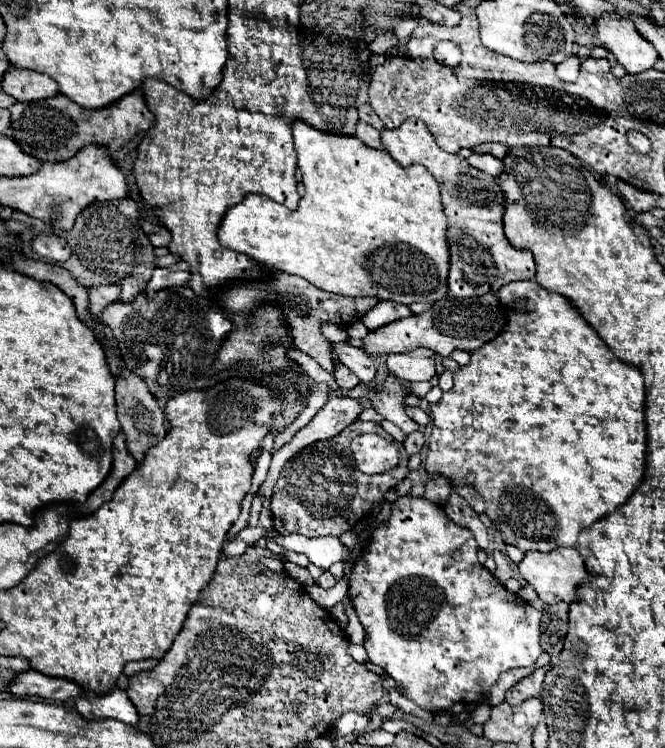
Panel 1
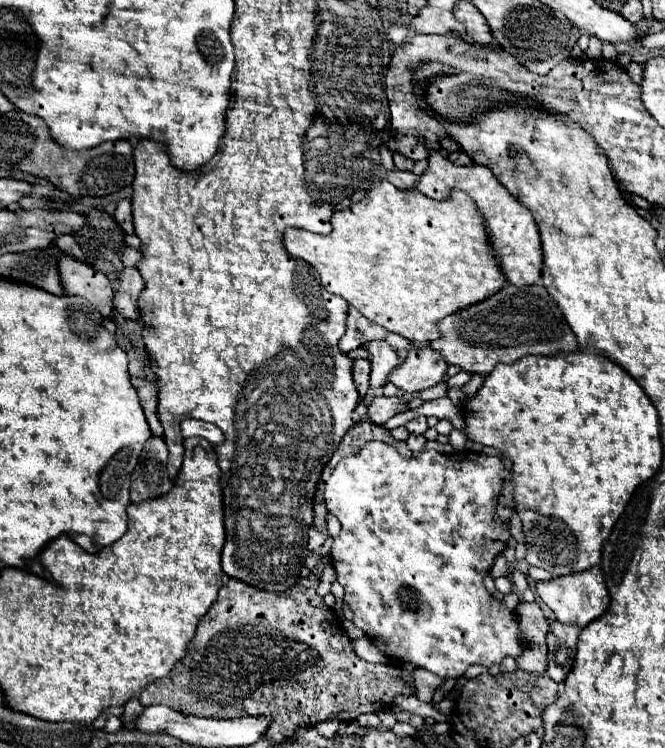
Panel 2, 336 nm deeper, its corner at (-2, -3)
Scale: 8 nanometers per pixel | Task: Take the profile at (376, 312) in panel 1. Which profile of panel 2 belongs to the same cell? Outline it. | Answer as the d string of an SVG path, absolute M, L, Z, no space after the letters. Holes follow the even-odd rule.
M377 340L377 342L369 342L369 346L365 346L371 352L371 388L379 388L387 384L387 374L399 364L399 356L397 352L385 342L385 340Z

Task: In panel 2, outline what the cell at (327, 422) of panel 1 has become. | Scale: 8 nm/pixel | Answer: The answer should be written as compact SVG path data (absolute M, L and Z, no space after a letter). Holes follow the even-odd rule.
M377 396L373 400L373 404L369 406L367 414L375 424L385 424L389 418L393 418L395 414L401 414L405 410L409 410L409 408L407 408L407 402L403 398L399 398L399 396L391 396L391 398Z

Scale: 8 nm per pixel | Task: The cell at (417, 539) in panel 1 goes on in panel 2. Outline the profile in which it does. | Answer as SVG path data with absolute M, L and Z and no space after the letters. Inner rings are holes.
M369 442L365 448L361 448L359 454L343 458L337 464L331 478L325 482L325 506L341 522L341 532L337 538L333 538L331 562L337 572L337 582L345 588L345 604L353 612L353 624L361 628L385 656L399 658L403 662L413 662L415 666L427 668L429 672L441 678L459 678L465 674L465 670L471 664L491 666L495 662L501 662L505 656L517 658L521 654L521 640L519 640L519 628L517 628L515 616L501 602L489 600L489 592L483 586L485 572L491 570L495 558L503 552L503 548L507 546L507 540L511 538L509 522L515 510L513 470L505 468L501 458L489 456L483 452L471 452L471 450L461 450L461 452L451 452L451 454L423 450L417 456L401 458L393 446L383 444L383 442Z

